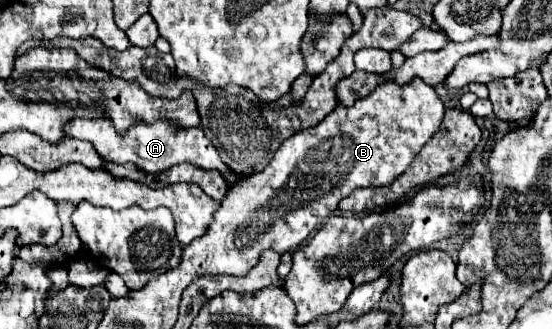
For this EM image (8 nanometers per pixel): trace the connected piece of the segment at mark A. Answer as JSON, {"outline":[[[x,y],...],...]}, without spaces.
{"outline":[[[96,118],[96,120],[70,120],[70,124],[66,124],[66,134],[70,138],[78,138],[78,140],[86,140],[92,142],[96,152],[108,160],[108,162],[116,162],[116,164],[126,164],[132,162],[138,168],[142,168],[144,172],[150,174],[158,174],[164,172],[168,168],[172,168],[174,164],[180,162],[190,162],[196,164],[200,168],[216,168],[224,174],[224,178],[228,180],[228,184],[236,184],[238,176],[234,176],[220,160],[216,148],[212,146],[212,142],[204,136],[202,128],[174,128],[170,122],[156,122],[156,124],[134,124],[134,128],[128,128],[126,134],[118,134],[114,130],[114,126],[110,124],[110,120],[106,118]]]}

